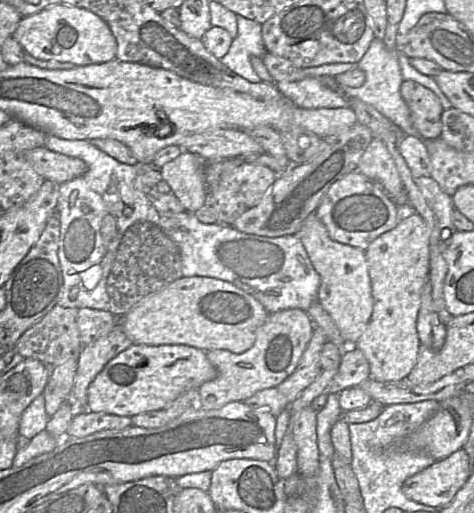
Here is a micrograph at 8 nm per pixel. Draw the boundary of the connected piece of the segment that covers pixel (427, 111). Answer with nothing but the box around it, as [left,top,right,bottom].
[400,80,444,140]

